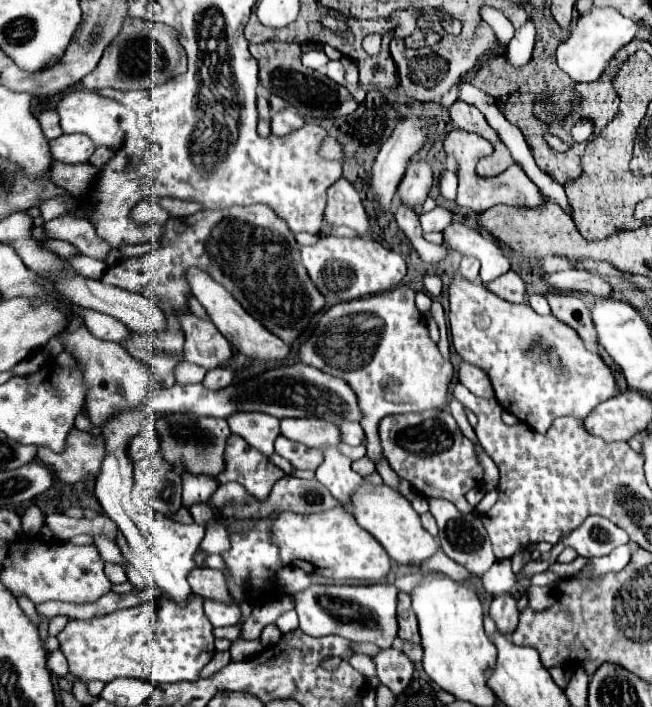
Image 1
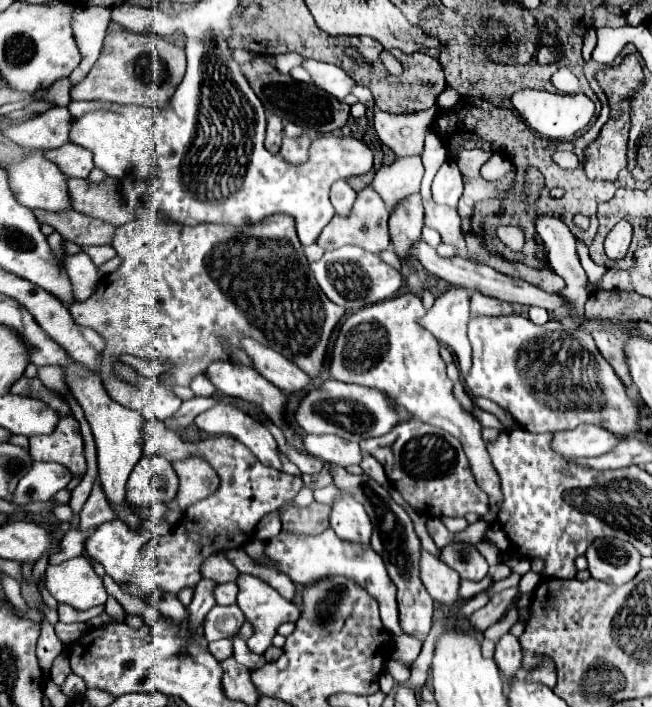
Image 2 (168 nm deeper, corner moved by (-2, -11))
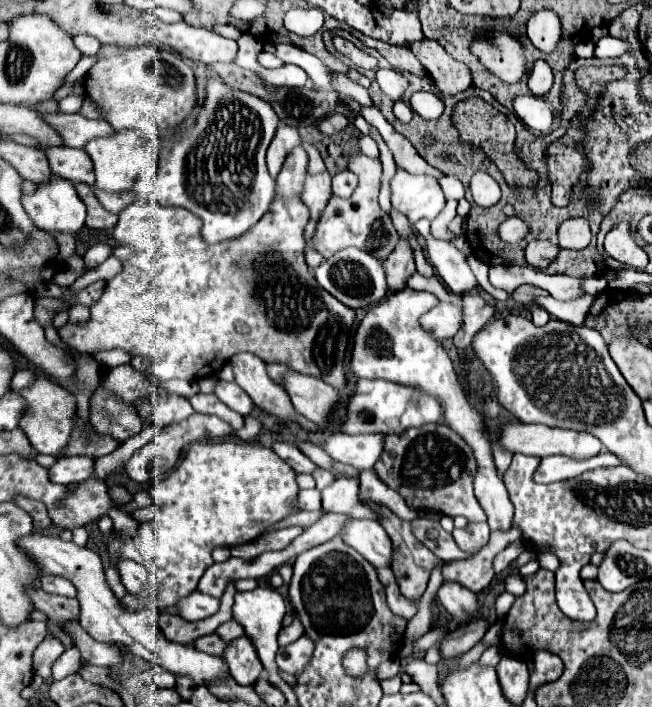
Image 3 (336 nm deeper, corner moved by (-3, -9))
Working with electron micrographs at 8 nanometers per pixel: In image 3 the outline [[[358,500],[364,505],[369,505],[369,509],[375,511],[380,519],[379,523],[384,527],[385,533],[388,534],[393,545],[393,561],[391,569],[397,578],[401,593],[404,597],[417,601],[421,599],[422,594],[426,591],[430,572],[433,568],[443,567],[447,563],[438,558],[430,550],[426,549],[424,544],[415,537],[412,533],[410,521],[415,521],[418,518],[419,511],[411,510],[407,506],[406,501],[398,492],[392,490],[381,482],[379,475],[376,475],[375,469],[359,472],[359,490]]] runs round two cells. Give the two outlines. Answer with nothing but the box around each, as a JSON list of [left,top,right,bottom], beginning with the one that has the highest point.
[[357,469,419,521],[369,503,447,601]]

